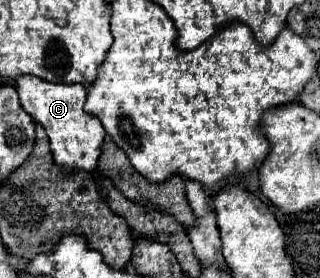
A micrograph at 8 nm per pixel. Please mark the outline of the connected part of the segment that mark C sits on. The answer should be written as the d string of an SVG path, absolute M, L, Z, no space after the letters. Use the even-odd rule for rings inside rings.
M23 75L17 79L17 93L21 107L33 117L33 121L43 125L51 143L51 153L55 163L63 167L67 173L73 171L93 173L97 169L97 161L101 155L105 129L97 117L83 111L87 89L83 89L83 85L49 83L33 75Z

